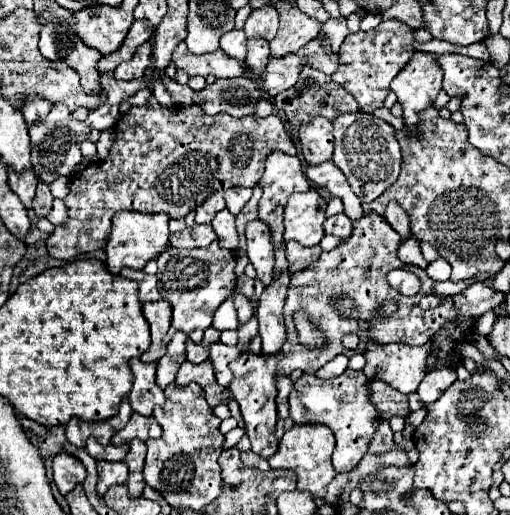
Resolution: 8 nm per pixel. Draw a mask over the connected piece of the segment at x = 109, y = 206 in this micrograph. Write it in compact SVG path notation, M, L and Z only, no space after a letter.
M150 100L148 106L132 106L114 126L116 140L106 160L88 164L82 172L72 178L70 194L64 198L68 206L68 222L56 226L52 236L46 240L48 252L58 260L72 260L78 254L94 252L106 246L110 234L110 220L116 212L136 210L136 212L164 212L170 218L184 218L190 210L196 210L208 194L214 194L220 188L232 186L254 186L262 172L264 160L274 150L284 150L286 154L296 154L292 140L286 134L282 120L272 114L266 118L244 116L232 118L230 114L208 116L204 110L194 104L190 108L162 108L156 100Z

